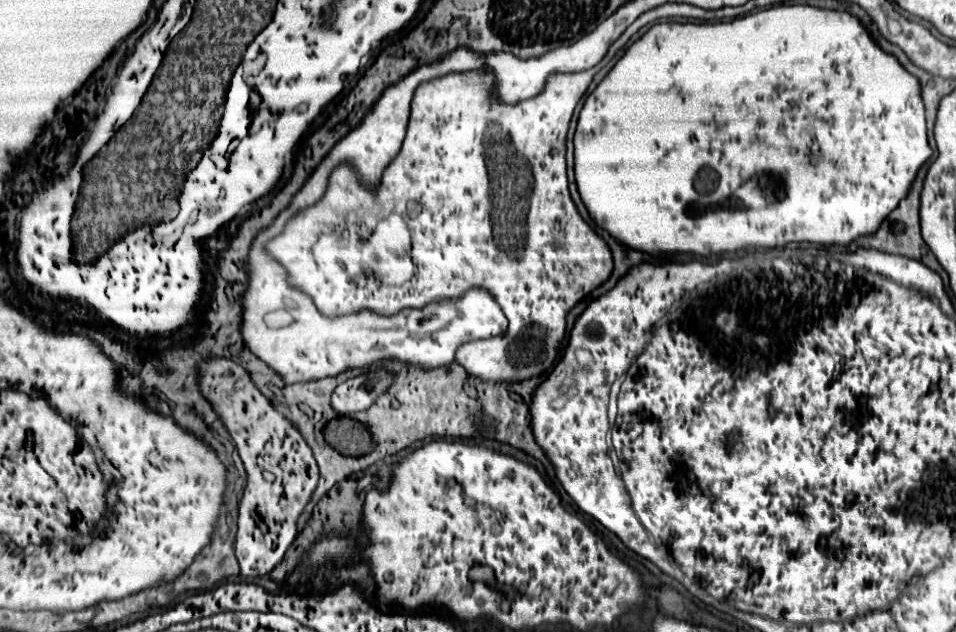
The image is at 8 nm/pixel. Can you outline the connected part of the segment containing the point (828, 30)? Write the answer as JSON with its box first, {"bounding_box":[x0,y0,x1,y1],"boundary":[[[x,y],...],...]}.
{"bounding_box":[574,5,932,257],"boundary":[[[778,5],[770,9],[762,9],[756,13],[748,13],[744,17],[738,17],[730,23],[712,23],[712,25],[696,25],[696,23],[658,23],[650,27],[638,41],[626,49],[626,53],[618,59],[614,69],[598,83],[598,87],[588,95],[584,101],[578,127],[574,133],[574,167],[578,169],[578,193],[582,203],[586,205],[590,217],[598,227],[608,231],[616,241],[624,243],[628,249],[636,249],[648,255],[660,255],[660,253],[692,253],[694,256],[709,257],[712,253],[726,253],[726,251],[738,251],[738,249],[748,249],[748,247],[784,247],[788,243],[816,243],[816,245],[850,245],[854,239],[864,237],[864,235],[874,235],[882,221],[898,207],[898,203],[908,195],[912,189],[912,183],[920,171],[920,167],[932,157],[932,149],[928,145],[928,135],[926,135],[926,109],[922,101],[922,85],[916,75],[908,73],[900,61],[880,49],[868,29],[862,25],[862,21],[852,15],[850,11],[834,11],[834,9],[820,9],[812,5]]]}

